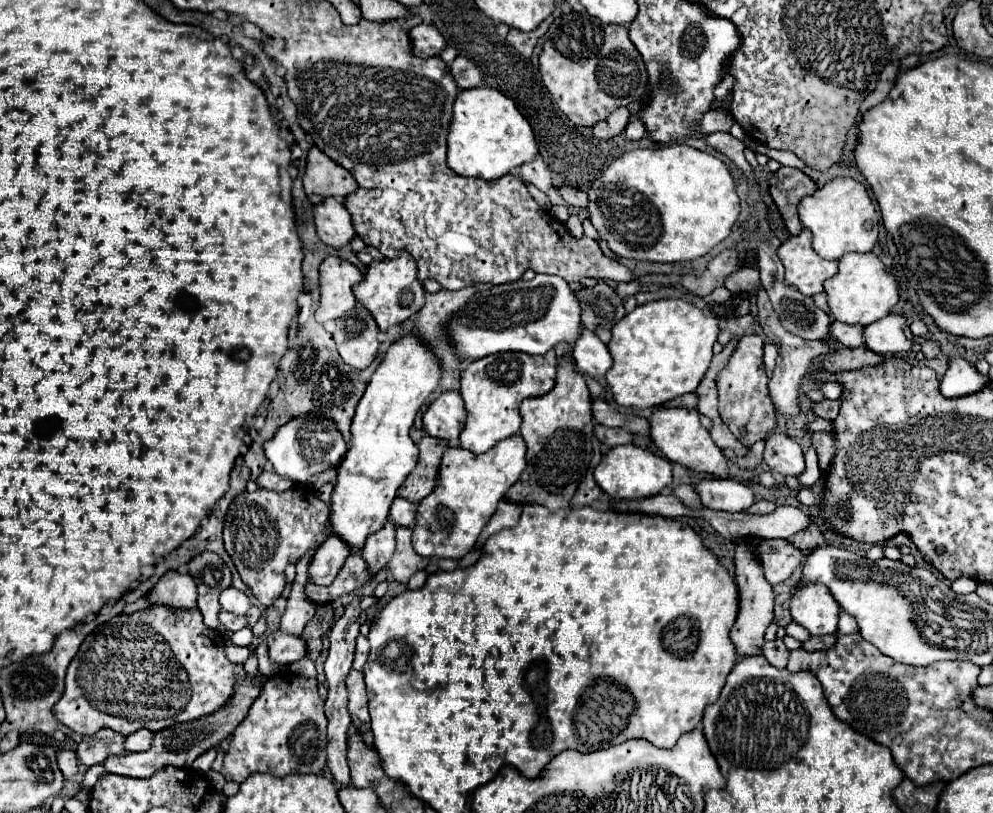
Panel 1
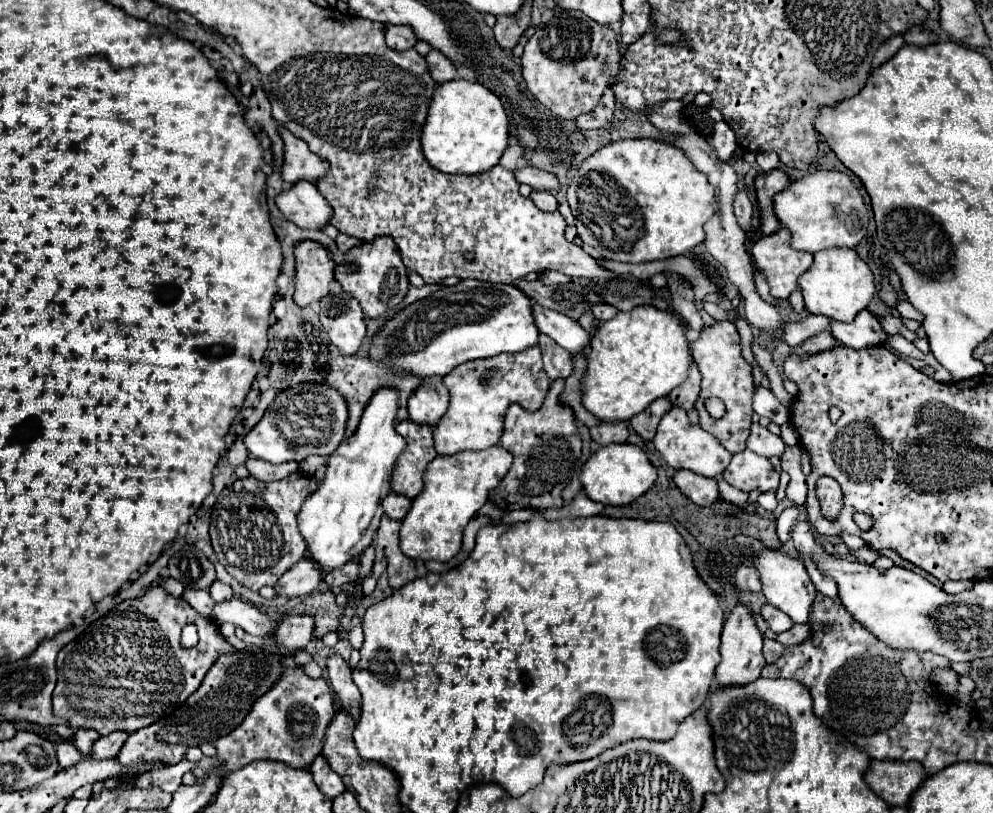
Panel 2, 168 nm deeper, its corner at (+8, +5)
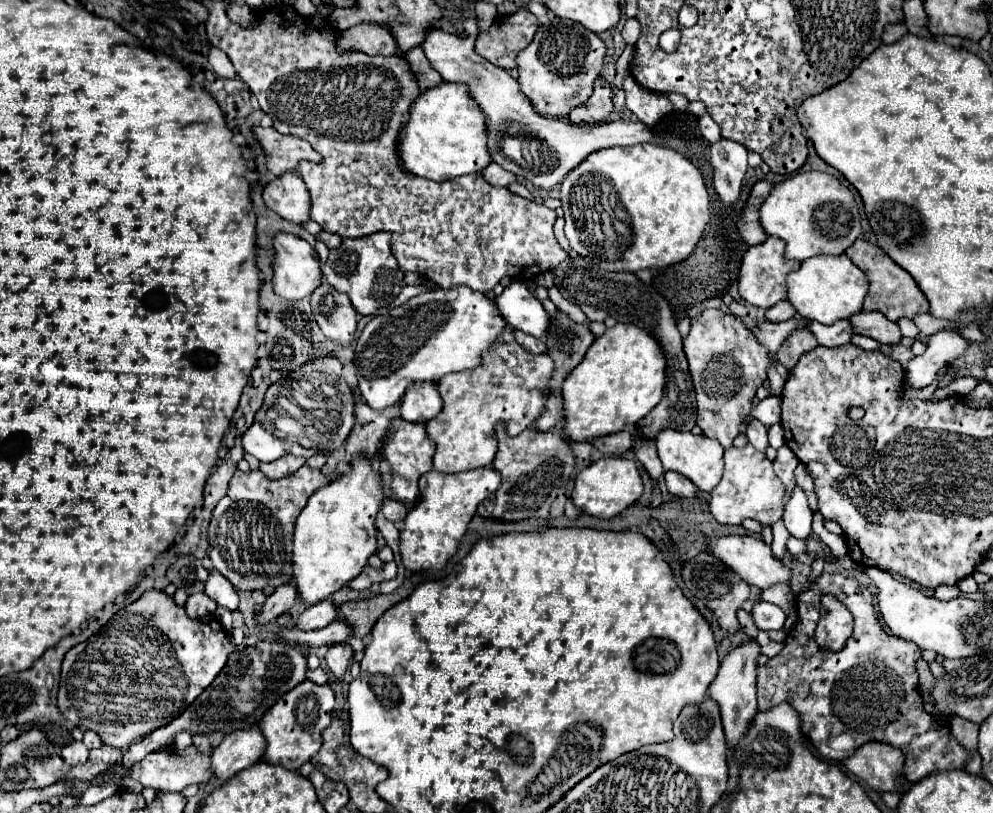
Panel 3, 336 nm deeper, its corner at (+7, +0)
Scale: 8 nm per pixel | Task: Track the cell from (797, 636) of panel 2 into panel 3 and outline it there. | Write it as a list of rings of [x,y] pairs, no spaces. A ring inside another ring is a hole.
[[[763,631],[757,635],[757,639],[759,639],[759,645],[761,645],[761,653],[767,655],[767,657],[775,657],[779,651],[783,651],[783,643],[777,643],[777,641],[771,641],[771,639],[765,641]]]

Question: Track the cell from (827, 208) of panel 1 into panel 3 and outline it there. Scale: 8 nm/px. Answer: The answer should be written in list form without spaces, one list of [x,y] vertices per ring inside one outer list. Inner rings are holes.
[[[803,171],[775,185],[761,205],[763,229],[787,243],[785,257],[805,261],[815,255],[841,255],[861,235],[861,215],[855,195],[835,177],[821,171]]]

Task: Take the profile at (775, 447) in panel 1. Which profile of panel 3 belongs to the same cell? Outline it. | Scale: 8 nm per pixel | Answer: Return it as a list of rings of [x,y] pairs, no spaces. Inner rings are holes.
[[[753,421],[749,427],[747,427],[747,437],[749,437],[749,443],[759,449],[759,451],[765,451],[769,447],[769,441],[767,441],[767,429],[759,423],[759,421]]]

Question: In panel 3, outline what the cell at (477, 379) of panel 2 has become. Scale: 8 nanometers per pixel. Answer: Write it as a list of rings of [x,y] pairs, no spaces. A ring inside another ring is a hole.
[[[507,329],[503,339],[483,355],[481,367],[445,375],[437,385],[443,397],[443,411],[435,419],[427,421],[427,435],[437,445],[433,467],[443,473],[459,473],[491,465],[497,439],[495,425],[505,421],[509,435],[525,431],[543,413],[549,395],[547,381],[551,379],[551,371],[553,359],[547,353],[537,359],[537,355],[531,355],[515,343],[511,329]]]

